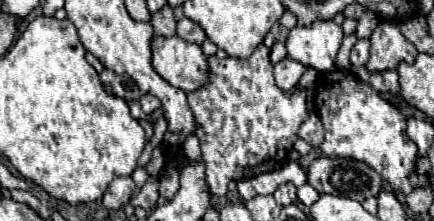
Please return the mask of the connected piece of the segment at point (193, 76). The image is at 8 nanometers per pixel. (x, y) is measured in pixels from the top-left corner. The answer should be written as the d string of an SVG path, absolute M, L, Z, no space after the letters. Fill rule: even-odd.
M155 35L151 41L151 53L155 73L159 73L169 85L189 93L205 83L207 57L199 45L189 43L177 35Z

